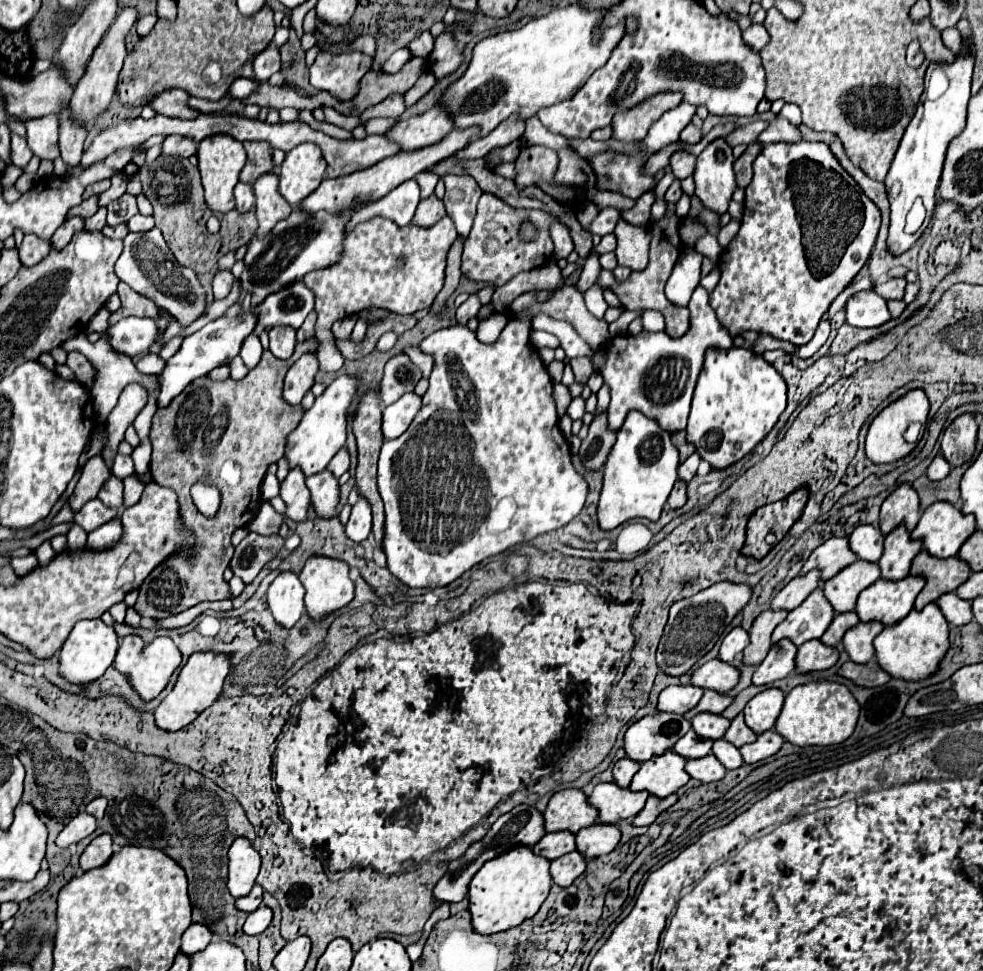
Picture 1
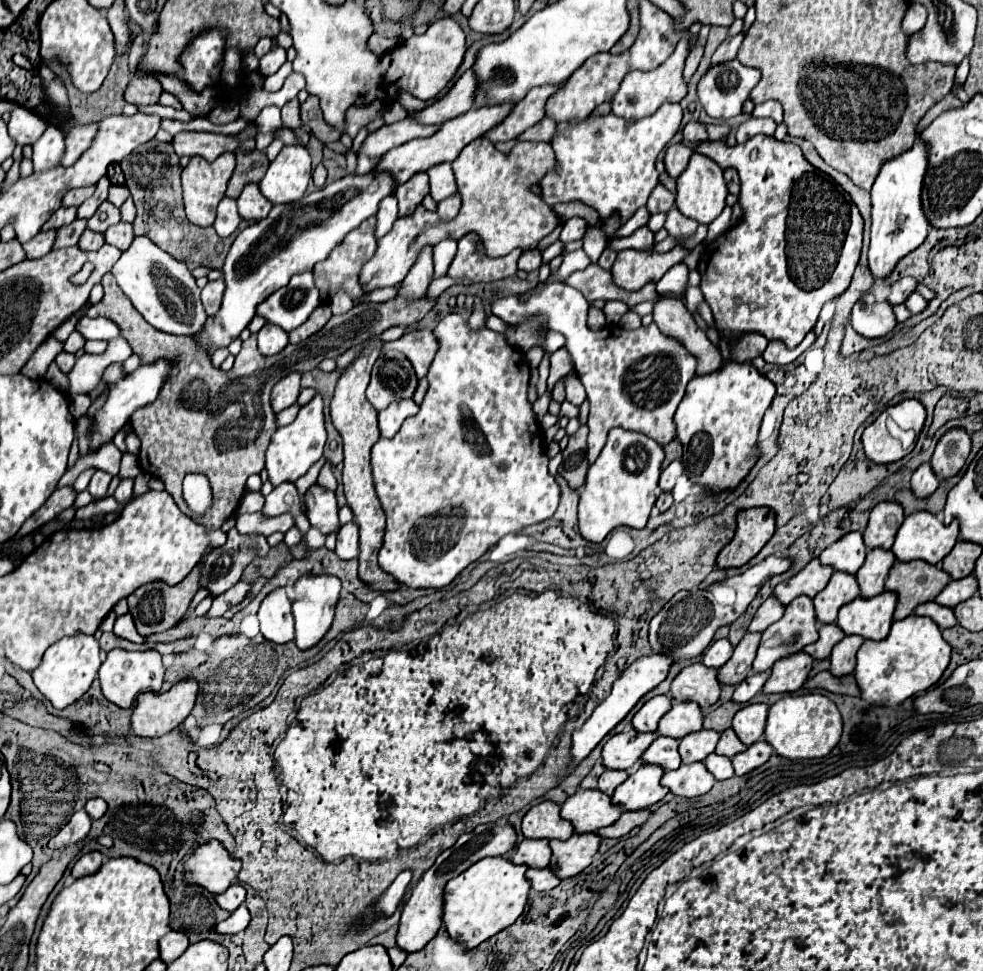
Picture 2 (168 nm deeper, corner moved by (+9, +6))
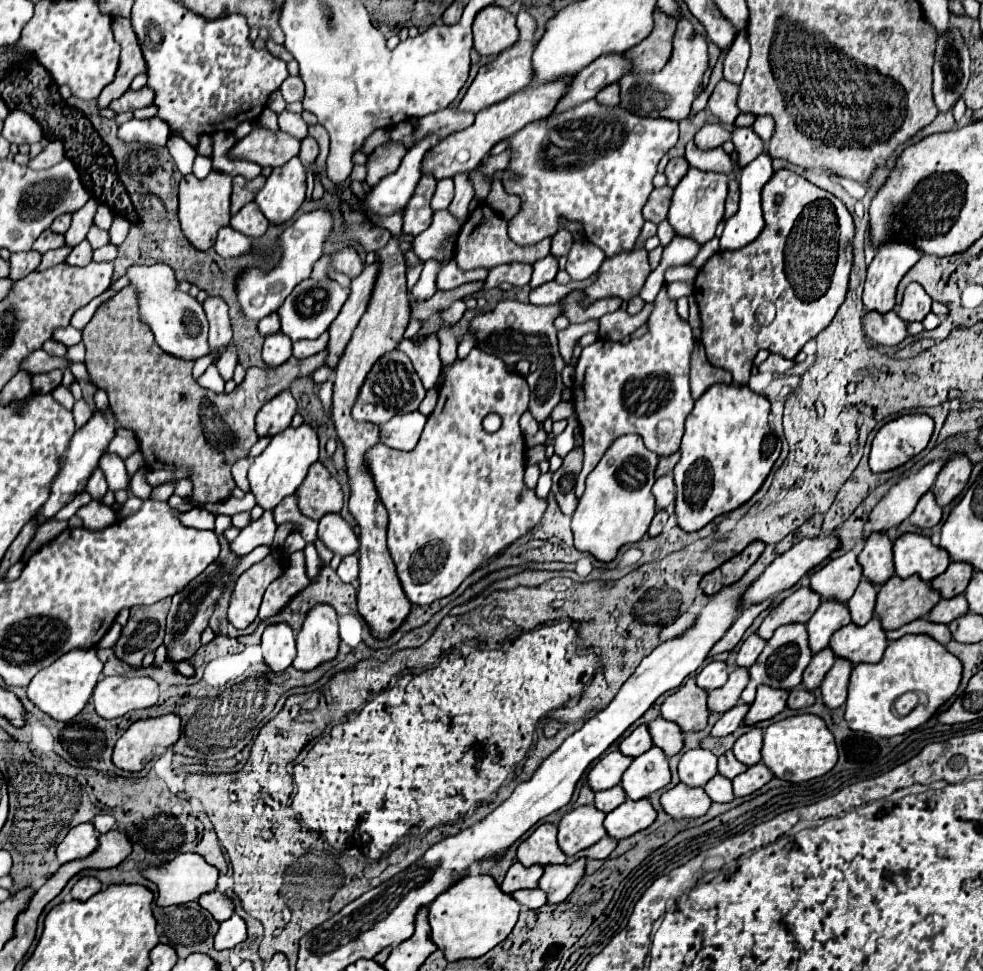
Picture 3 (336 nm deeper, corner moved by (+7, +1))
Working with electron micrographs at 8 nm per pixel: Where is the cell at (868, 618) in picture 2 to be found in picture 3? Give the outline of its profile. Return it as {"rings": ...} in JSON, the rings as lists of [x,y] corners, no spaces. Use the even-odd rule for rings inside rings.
{"rings":[[[876,616],[864,628],[856,628],[854,624],[844,626],[830,640],[830,650],[834,656],[850,660],[854,666],[862,662],[880,662],[886,646],[886,632],[880,628],[880,620],[876,620]]]}

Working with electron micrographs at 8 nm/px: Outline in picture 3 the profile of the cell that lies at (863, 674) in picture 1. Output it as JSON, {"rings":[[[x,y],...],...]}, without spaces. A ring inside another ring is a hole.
{"rings":[[[794,688],[790,694],[788,694],[788,708],[790,710],[802,710],[802,708],[808,708],[814,704],[814,694],[810,692],[804,692],[804,688]]]}

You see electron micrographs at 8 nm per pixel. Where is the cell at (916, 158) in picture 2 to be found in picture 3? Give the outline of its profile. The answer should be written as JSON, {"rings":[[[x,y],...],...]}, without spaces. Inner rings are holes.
{"rings":[[[892,242],[876,252],[876,258],[868,266],[868,276],[864,284],[864,310],[886,314],[894,308],[896,288],[902,276],[920,260],[920,252],[916,248],[908,248],[908,244]]]}

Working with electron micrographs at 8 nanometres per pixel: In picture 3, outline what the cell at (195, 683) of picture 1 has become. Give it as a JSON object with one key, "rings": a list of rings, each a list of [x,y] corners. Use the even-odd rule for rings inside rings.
{"rings":[[[166,714],[154,720],[134,722],[116,742],[112,762],[124,772],[140,772],[160,750],[174,746],[180,738],[180,718]]]}

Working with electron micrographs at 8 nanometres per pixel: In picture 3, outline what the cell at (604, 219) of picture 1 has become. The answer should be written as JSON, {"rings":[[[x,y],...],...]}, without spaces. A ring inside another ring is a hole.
{"rings":[[[560,230],[554,238],[552,238],[552,250],[550,250],[550,254],[552,256],[556,256],[556,258],[560,258],[560,256],[566,256],[568,254],[568,250],[570,250],[570,246],[572,246],[572,234],[568,232],[568,230]]]}

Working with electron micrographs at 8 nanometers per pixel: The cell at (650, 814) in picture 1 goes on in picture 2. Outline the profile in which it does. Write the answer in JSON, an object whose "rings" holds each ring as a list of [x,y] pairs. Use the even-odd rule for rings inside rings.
{"rings":[[[650,807],[648,809],[638,809],[638,811],[624,811],[614,825],[604,827],[602,831],[598,831],[598,835],[600,837],[616,837],[616,839],[620,839],[626,833],[630,833],[634,827],[646,823],[650,819],[650,815],[652,815]]]}

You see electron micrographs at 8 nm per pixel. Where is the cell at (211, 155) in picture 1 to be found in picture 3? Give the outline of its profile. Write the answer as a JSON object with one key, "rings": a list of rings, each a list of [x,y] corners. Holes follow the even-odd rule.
{"rings":[[[210,172],[204,180],[198,180],[194,174],[188,174],[180,182],[178,194],[178,220],[182,234],[196,250],[210,250],[216,242],[218,230],[230,222],[230,190],[232,178],[220,172]]]}

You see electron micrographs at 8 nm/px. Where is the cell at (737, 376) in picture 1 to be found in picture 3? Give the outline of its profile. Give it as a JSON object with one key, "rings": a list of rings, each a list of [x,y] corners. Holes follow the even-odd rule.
{"rings":[[[714,384],[694,404],[694,410],[686,418],[686,432],[682,436],[680,460],[674,466],[676,484],[676,522],[684,532],[698,532],[710,524],[716,516],[728,514],[746,504],[764,484],[776,458],[781,452],[781,442],[768,426],[770,404],[766,396],[754,394],[748,386]]]}

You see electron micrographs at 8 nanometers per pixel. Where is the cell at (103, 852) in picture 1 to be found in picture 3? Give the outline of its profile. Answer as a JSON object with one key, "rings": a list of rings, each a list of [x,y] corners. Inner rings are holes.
{"rings":[[[82,878],[80,882],[76,882],[76,886],[72,888],[72,898],[74,900],[88,900],[90,896],[94,896],[96,892],[102,890],[102,884],[96,878]]]}

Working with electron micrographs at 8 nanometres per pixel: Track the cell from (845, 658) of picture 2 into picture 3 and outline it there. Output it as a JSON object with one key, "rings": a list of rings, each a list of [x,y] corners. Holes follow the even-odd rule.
{"rings":[[[836,660],[834,666],[830,668],[828,676],[820,686],[826,708],[834,710],[846,702],[846,686],[850,680],[850,670],[852,670],[852,664],[840,664],[840,660]]]}

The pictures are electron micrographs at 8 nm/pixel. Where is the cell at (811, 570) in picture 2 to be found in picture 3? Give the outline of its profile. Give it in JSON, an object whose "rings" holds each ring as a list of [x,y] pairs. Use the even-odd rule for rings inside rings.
{"rings":[[[800,588],[794,594],[790,594],[784,602],[780,602],[766,616],[766,620],[760,624],[756,634],[762,640],[770,640],[774,630],[784,624],[794,624],[794,622],[806,624],[818,606],[820,606],[820,600],[816,600],[816,596],[812,596],[812,592],[808,592],[808,588]]]}

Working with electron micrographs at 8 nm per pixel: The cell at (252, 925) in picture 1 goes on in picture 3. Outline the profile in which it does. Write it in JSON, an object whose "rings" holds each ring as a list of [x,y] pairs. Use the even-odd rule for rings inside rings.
{"rings":[[[234,914],[228,920],[220,922],[220,928],[214,936],[214,948],[216,950],[230,950],[244,940],[246,940],[246,924],[240,916]]]}

